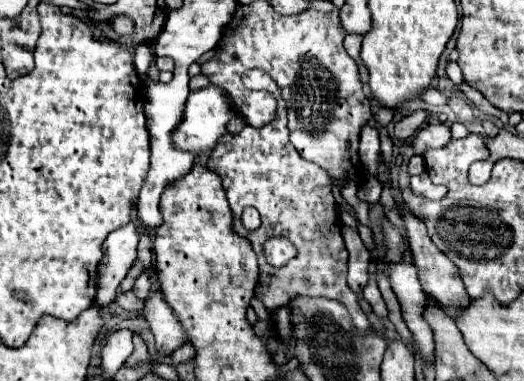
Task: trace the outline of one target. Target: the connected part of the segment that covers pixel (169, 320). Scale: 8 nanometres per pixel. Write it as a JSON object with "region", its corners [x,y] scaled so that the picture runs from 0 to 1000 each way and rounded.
{"region":[[[290,766],[275,803],[275,829],[286,845],[286,861],[298,882],[298,919],[309,934],[324,934],[340,908],[355,898],[355,871],[321,803],[305,766]]]}

